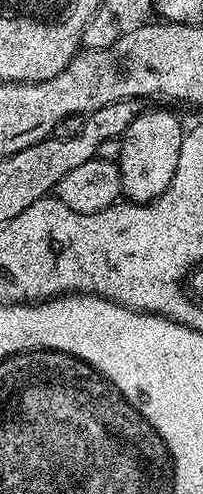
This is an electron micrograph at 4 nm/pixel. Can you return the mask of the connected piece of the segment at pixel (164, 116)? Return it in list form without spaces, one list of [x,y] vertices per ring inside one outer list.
[[[152,105],[149,109],[141,110],[134,121],[130,121],[128,128],[120,139],[120,157],[118,166],[120,169],[120,178],[122,180],[122,195],[130,203],[151,203],[174,181],[174,169],[178,169],[178,153],[182,153],[182,141],[186,134],[185,124],[180,124],[180,119],[172,111],[163,111],[162,108]]]

